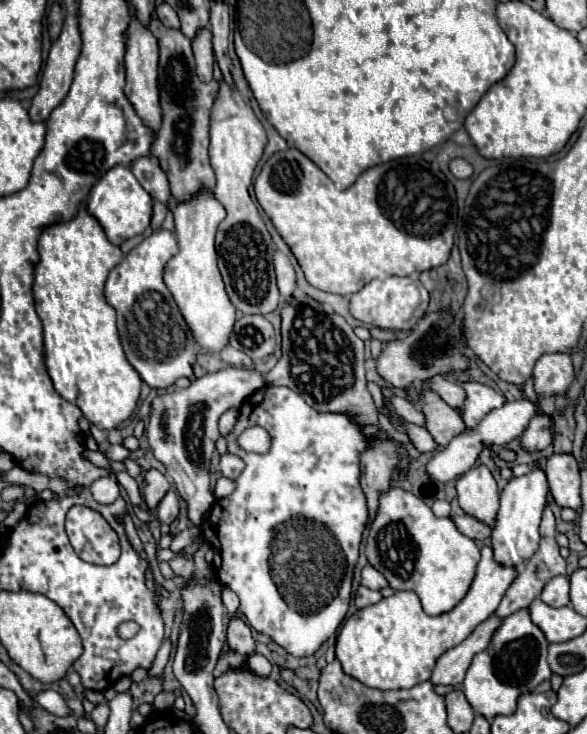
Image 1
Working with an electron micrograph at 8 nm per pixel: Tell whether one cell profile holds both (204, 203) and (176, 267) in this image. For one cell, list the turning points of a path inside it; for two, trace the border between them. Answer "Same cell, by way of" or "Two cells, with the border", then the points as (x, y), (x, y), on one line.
Same cell, by way of (194, 242)

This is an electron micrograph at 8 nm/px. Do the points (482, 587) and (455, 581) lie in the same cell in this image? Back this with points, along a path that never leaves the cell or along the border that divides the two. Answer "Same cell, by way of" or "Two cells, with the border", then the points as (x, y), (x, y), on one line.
Two cells, with the border (436, 616), (453, 610), (469, 592), (469, 588), (475, 579), (479, 560), (481, 559), (480, 546)

